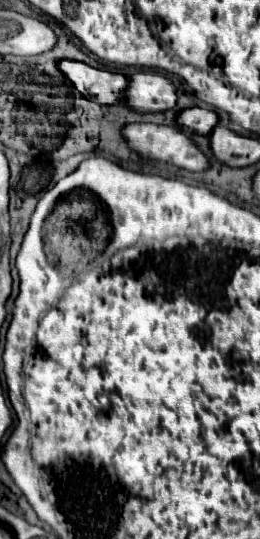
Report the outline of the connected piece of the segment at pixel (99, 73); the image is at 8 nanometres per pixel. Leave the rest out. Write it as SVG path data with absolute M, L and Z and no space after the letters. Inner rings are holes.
M58 60L56 66L74 84L74 88L78 88L78 92L88 100L94 100L98 104L122 102L122 90L124 86L128 86L126 76L108 70L98 70L76 60Z

